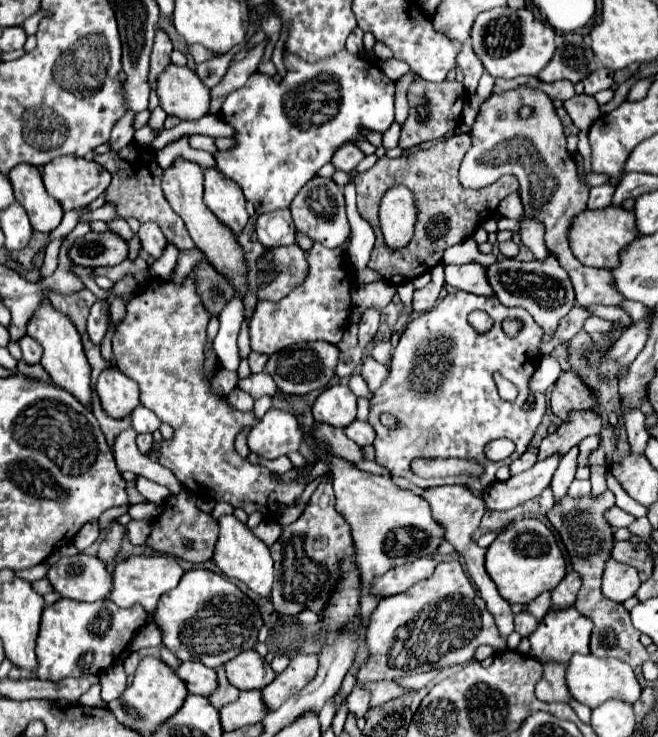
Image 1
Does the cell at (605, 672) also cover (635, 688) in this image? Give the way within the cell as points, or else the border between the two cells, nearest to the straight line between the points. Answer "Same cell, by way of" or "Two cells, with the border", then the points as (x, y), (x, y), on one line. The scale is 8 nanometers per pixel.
Same cell, by way of (617, 683)

